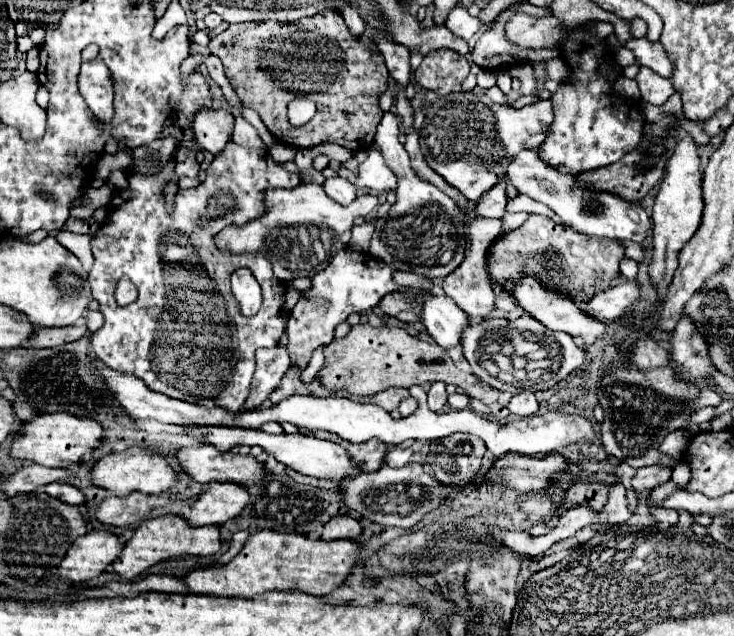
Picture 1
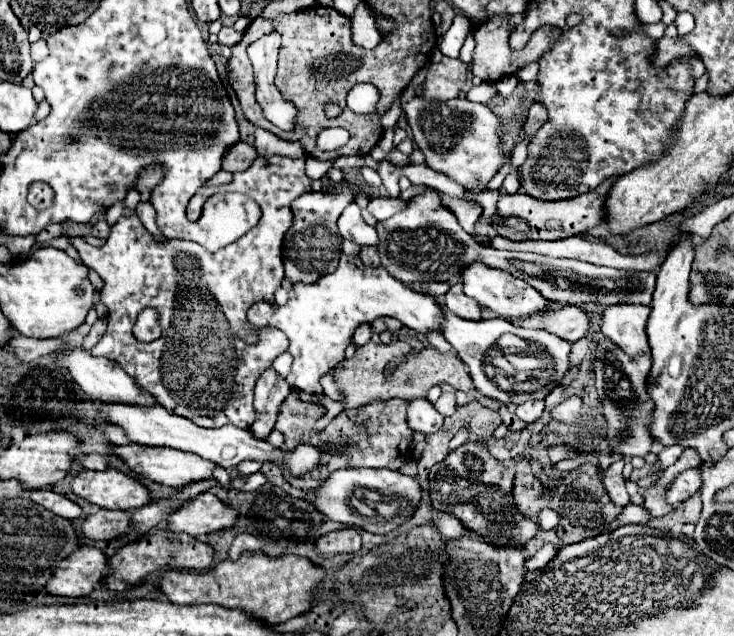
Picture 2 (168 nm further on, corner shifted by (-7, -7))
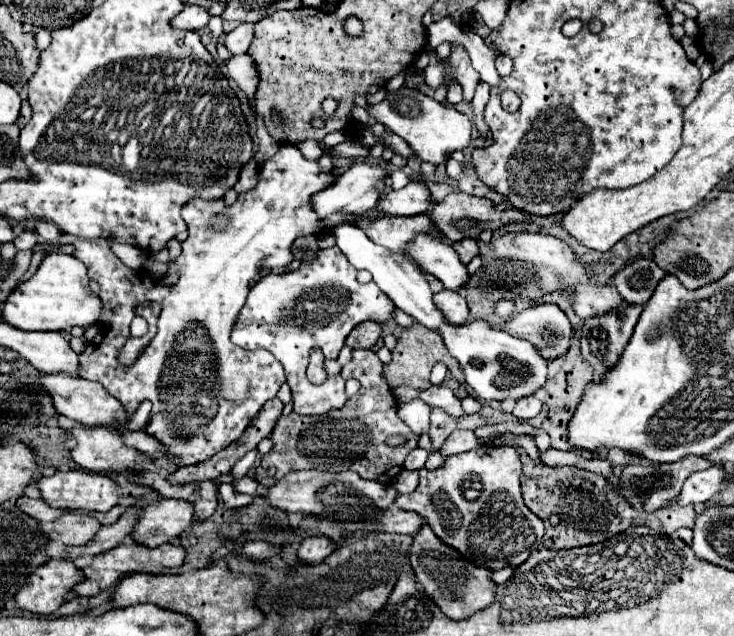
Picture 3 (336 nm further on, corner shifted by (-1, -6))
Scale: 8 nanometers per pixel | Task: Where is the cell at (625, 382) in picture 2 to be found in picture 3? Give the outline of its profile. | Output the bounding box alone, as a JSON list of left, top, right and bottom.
[581,305,641,379]

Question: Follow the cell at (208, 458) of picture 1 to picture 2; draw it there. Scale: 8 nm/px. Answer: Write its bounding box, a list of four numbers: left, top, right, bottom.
[109,442,215,488]

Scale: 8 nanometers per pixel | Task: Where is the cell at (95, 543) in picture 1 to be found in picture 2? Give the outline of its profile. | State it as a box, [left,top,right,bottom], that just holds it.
[45,546,107,596]

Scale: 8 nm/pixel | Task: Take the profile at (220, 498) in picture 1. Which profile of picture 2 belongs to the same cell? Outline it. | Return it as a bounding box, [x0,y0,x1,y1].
[167,492,237,536]

